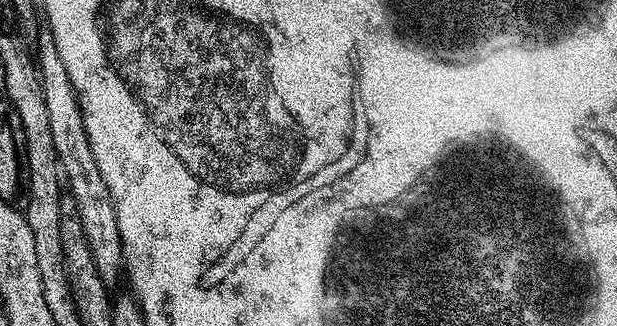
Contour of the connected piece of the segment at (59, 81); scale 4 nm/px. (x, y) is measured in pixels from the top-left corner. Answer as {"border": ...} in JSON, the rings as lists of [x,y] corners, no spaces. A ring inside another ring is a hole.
{"border":[[[48,30],[39,31],[36,47],[36,65],[38,75],[42,77],[44,103],[48,106],[48,123],[52,129],[52,142],[56,146],[58,167],[64,173],[65,187],[78,207],[78,217],[84,226],[88,246],[92,246],[96,270],[107,286],[114,286],[114,283],[118,279],[122,280],[124,276],[122,239],[120,226],[116,222],[114,199],[108,190],[108,182],[104,182],[100,174],[100,166],[96,166],[96,158],[92,154],[92,146],[84,130],[78,95],[72,86],[72,80],[68,78],[68,70],[64,70],[64,62],[61,61],[56,42]]]}

